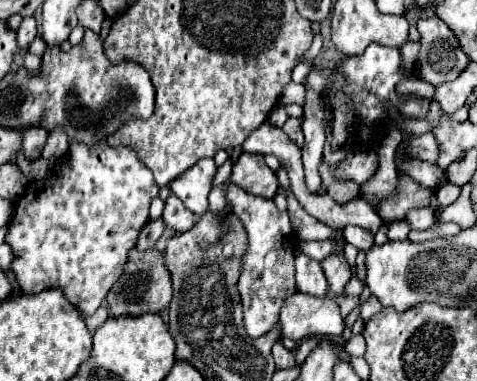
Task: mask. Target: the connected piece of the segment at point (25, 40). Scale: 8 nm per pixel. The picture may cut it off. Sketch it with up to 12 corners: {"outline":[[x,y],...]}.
{"outline":[[33,16],[23,18],[17,30],[17,44],[27,46],[37,38]]}

